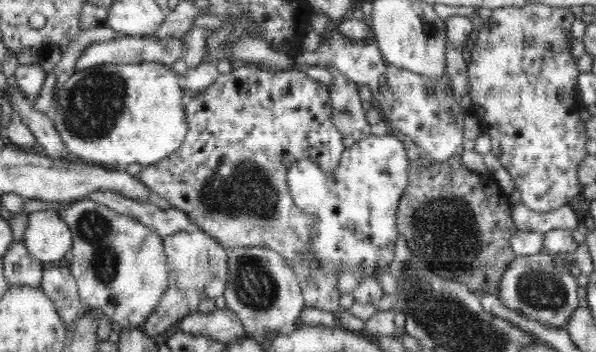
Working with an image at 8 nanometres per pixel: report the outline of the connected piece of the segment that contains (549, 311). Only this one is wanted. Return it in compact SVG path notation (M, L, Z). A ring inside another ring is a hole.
M542 251L535 255L517 256L508 263L508 269L503 274L498 287L498 298L506 307L514 309L530 319L549 325L550 327L565 327L572 313L578 309L577 279L569 273L559 258Z

